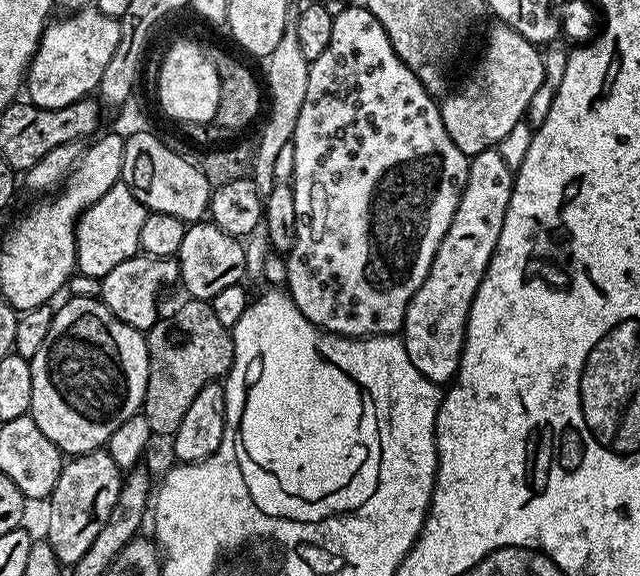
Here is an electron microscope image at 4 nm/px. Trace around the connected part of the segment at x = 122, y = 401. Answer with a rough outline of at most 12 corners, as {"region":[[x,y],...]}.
{"region":[[103,301],[53,312],[30,415],[61,454],[141,412],[148,343]]}

